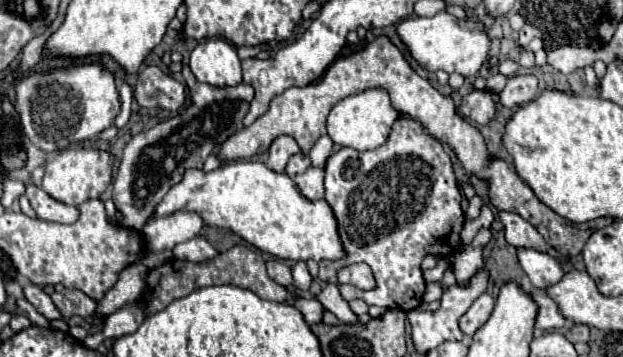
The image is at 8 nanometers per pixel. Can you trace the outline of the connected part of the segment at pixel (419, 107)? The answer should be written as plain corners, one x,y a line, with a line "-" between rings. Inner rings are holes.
384,35
376,37
362,51
334,61
326,69
326,73
320,81
310,83
304,89
290,87
288,91
278,95
262,117
258,117
250,127
242,127
240,131
236,131
228,137
228,141
220,149
218,157
222,161
250,159
250,157
266,151
278,135
292,135
296,139
296,143
300,145
300,149
304,153
308,153
312,143
316,139
320,139
322,135
326,135
326,117
328,117
330,109
344,97
362,93
368,87
380,87
380,89
388,91
392,107
398,113
412,117
422,127
426,127
432,137
436,137
440,143
448,145
452,149
452,153
456,155
456,159
466,169
466,173
482,179
488,185
490,203
498,211
512,211
512,213
522,215
526,221
530,221
536,227
536,231
546,239
546,243
564,257
576,257
582,251
584,243
588,241
588,235
592,233
590,227
576,225
576,223
556,215
544,203
540,203
538,197
534,195
534,191
516,175
516,171
512,171
512,167
504,159
490,155
482,133
458,113
452,97
442,95
440,91
434,89
434,85
428,79
416,75
416,71
412,71
412,67
404,59
404,55

